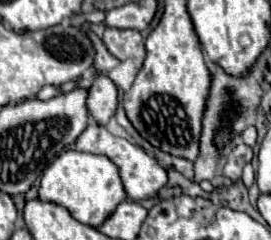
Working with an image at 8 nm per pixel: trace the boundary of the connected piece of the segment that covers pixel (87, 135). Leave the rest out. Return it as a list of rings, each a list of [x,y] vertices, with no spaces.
[[[91,121],[89,127],[79,135],[79,139],[75,141],[75,149],[77,151],[87,151],[87,153],[101,153],[101,155],[107,155],[109,159],[113,159],[119,167],[123,187],[125,187],[127,197],[131,201],[153,199],[153,197],[157,197],[159,189],[163,189],[165,183],[167,183],[167,171],[159,165],[159,161],[155,157],[149,157],[141,147],[133,145],[125,137],[111,135],[103,125],[97,125],[95,121]]]

